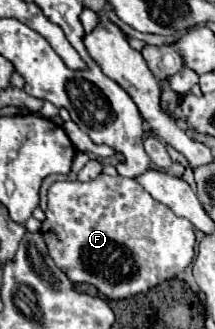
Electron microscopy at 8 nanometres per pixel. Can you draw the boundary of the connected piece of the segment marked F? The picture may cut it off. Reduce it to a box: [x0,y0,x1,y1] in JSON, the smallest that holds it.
[43,175,195,299]

